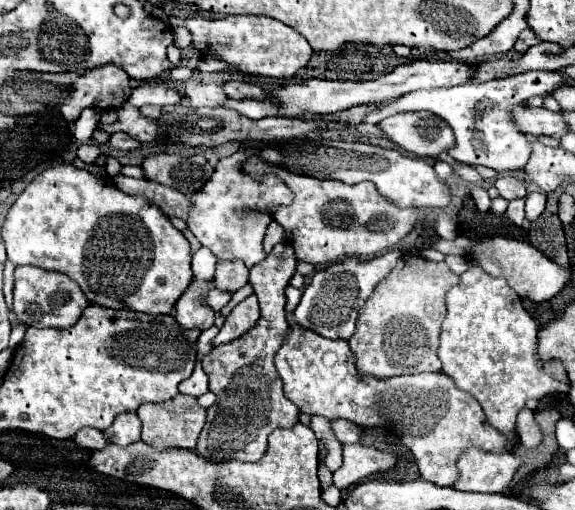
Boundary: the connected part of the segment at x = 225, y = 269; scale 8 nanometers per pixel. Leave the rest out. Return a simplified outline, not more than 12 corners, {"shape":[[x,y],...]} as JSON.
{"shape":[[241,260],[217,262],[217,290],[233,294],[249,282]]}

